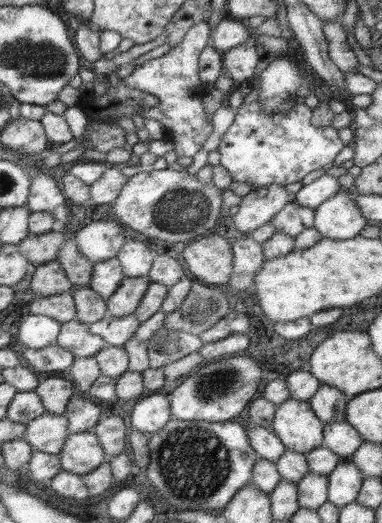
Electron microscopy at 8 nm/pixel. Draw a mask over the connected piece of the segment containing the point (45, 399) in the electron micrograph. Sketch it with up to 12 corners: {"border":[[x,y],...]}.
{"border":[[66,375],[41,376],[33,389],[44,410],[61,415],[76,391]]}

